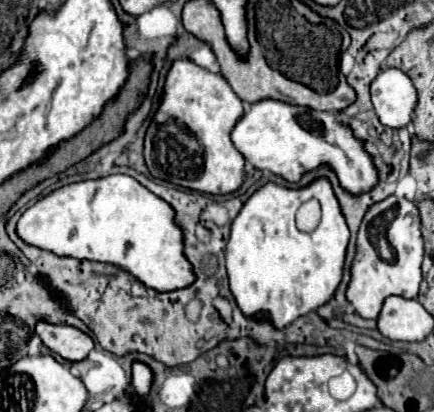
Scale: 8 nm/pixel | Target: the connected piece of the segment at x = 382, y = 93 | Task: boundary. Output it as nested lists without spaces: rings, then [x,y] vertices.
[[[385,69],[371,83],[371,99],[379,121],[385,127],[407,127],[417,107],[417,91],[411,79],[399,69]]]

